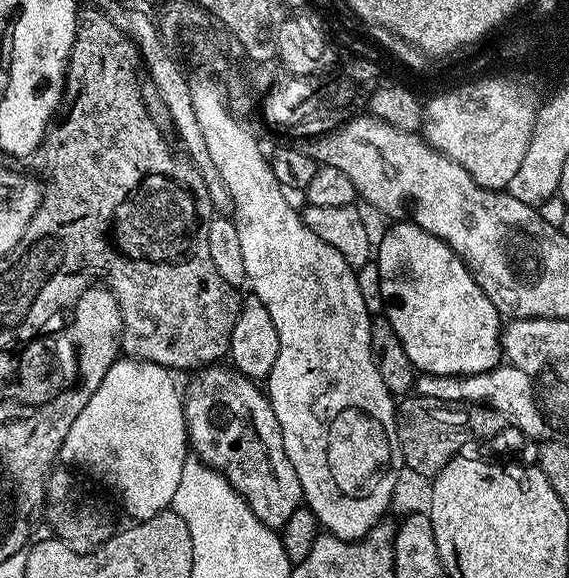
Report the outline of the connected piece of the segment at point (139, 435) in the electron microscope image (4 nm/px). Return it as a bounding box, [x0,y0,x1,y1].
[58,359,189,521]

